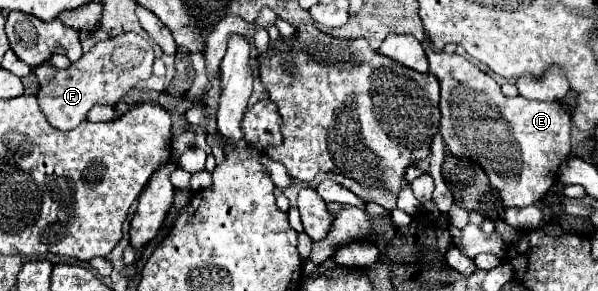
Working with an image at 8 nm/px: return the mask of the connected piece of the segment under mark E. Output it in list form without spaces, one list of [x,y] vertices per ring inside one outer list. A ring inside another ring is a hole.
[[[428,39],[422,43],[430,61],[430,71],[440,81],[440,133],[446,145],[446,151],[456,157],[472,157],[490,177],[490,185],[498,189],[502,203],[506,207],[526,207],[540,201],[540,197],[552,187],[558,167],[570,157],[572,149],[572,121],[568,111],[560,101],[530,101],[524,97],[504,97],[500,85],[466,57],[456,53],[436,53],[430,49]]]

